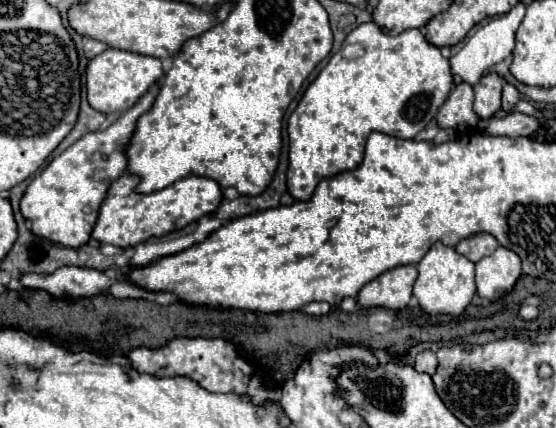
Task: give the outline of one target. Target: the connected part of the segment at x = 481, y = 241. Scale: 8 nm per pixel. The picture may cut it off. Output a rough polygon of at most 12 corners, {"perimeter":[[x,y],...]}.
{"perimeter":[[482,232],[460,240],[456,250],[478,262],[500,244],[492,234]]}

